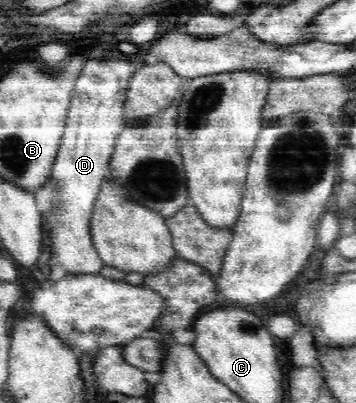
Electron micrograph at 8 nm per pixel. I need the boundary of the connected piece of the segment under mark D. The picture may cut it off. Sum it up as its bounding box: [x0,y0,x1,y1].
[33,58,140,274]

